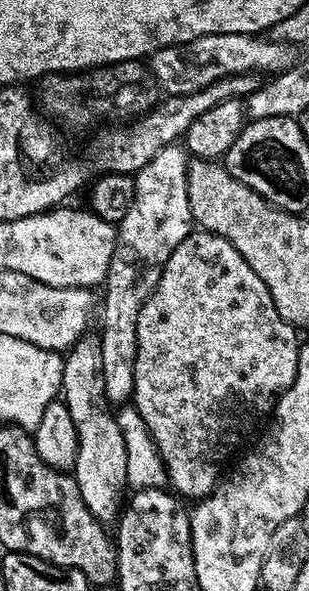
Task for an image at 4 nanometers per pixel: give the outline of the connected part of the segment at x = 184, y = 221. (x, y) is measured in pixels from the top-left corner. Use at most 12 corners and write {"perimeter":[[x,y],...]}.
{"perimeter":[[189,152],[135,177],[101,292],[105,394],[135,391],[137,318],[193,231]]}

